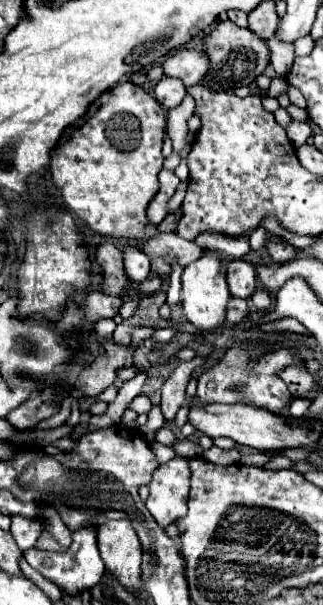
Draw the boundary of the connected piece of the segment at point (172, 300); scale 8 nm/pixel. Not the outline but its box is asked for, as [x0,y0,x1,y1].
[167,262,183,306]

